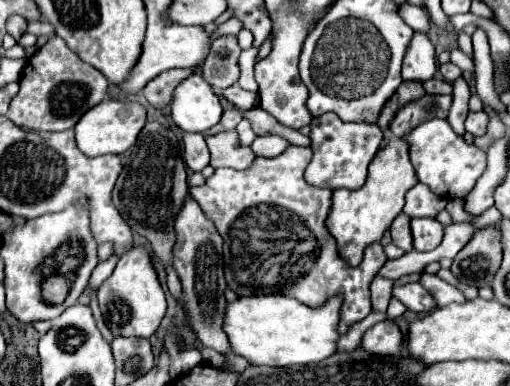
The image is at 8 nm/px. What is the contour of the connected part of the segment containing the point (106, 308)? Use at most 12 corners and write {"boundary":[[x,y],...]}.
{"boundary":[[134,246],[98,288],[114,336],[150,338],[166,296]]}

